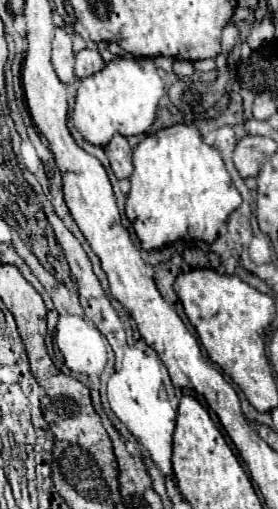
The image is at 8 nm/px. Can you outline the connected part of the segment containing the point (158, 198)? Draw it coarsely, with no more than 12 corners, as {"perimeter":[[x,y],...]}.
{"perimeter":[[194,127],[134,149],[126,219],[146,251],[214,243],[242,203]]}

